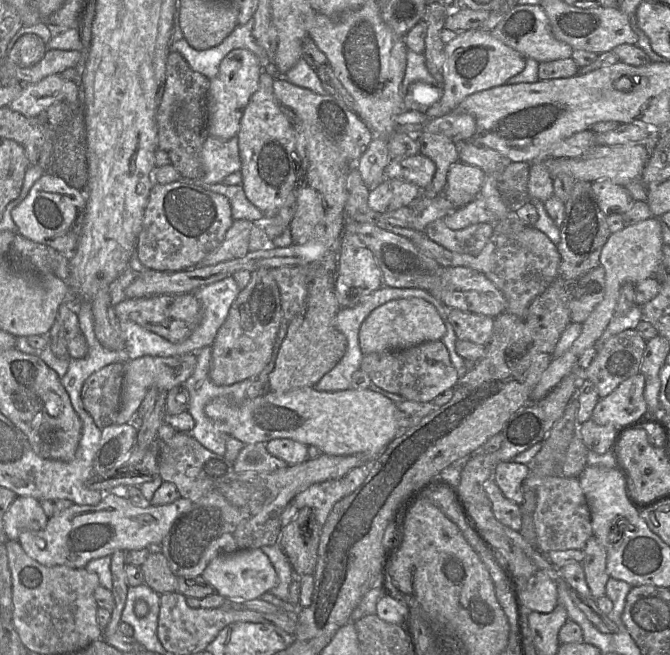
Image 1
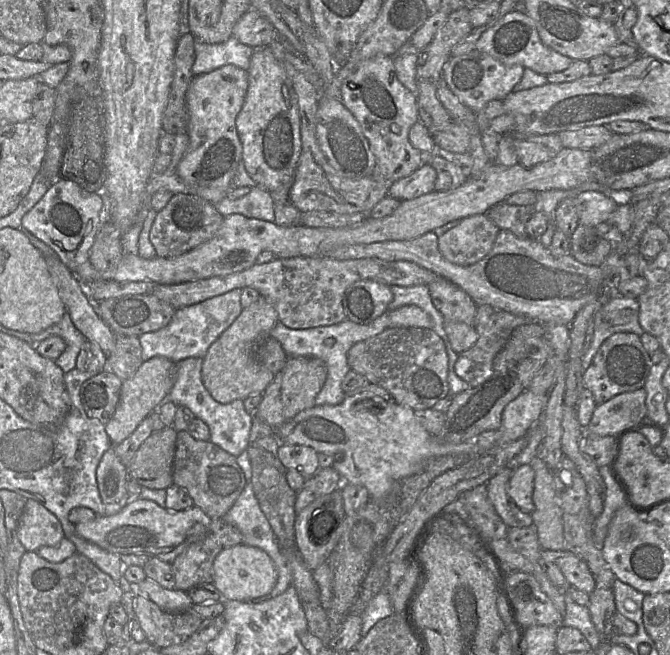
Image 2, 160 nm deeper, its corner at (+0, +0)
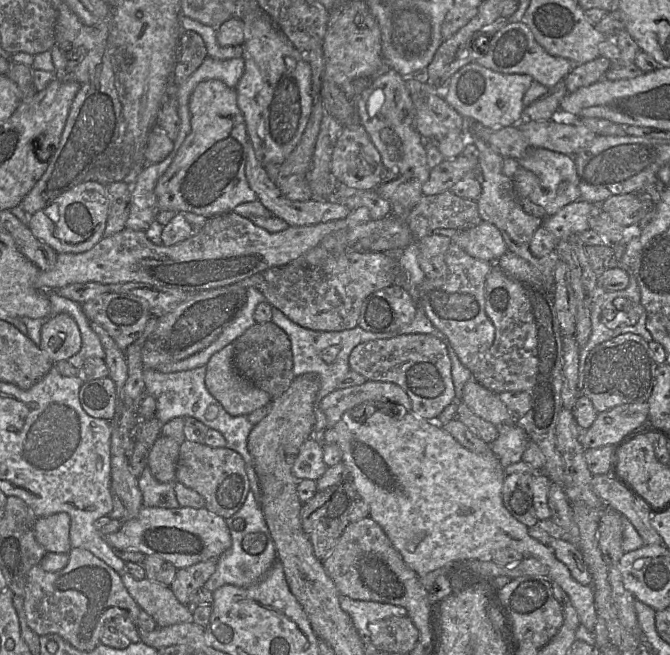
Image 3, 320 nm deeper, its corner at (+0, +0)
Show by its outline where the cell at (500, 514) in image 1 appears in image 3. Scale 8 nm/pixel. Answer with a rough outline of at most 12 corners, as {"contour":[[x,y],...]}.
{"contour":[[526,462],[504,470],[505,508],[528,528],[538,525]]}

